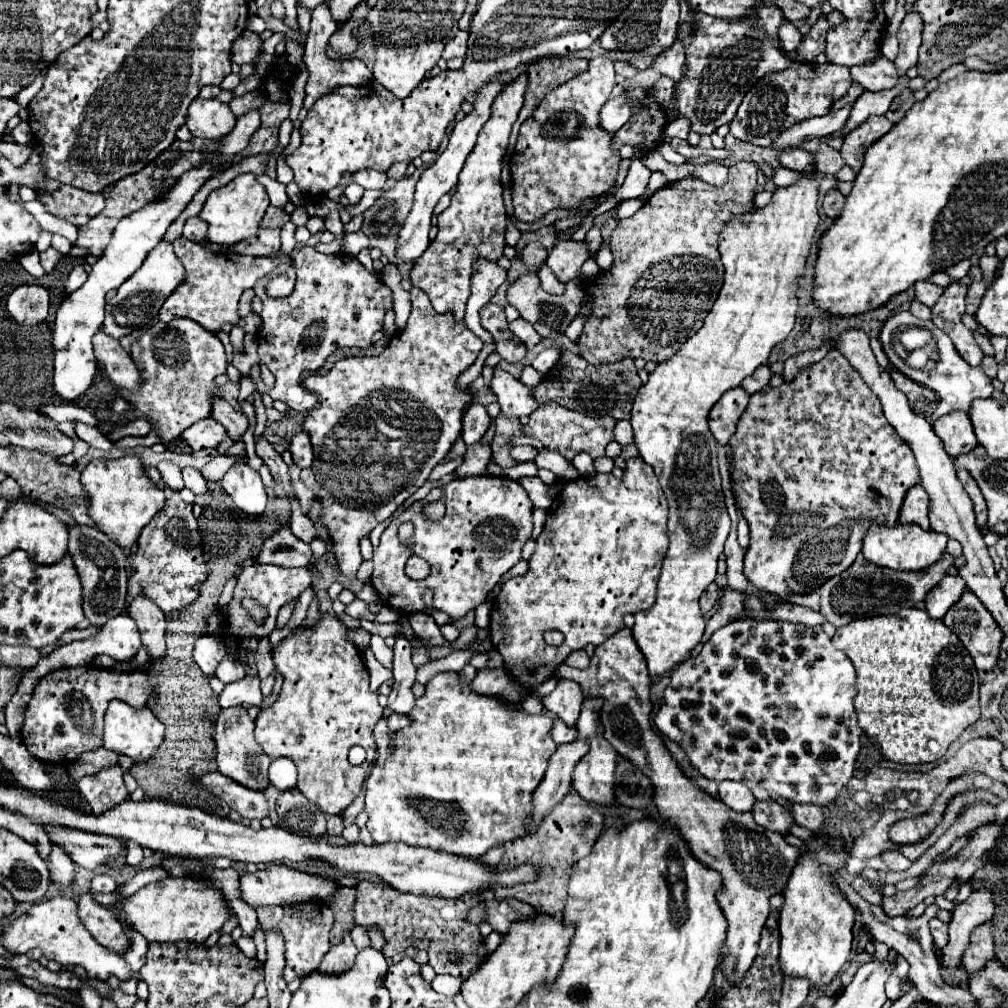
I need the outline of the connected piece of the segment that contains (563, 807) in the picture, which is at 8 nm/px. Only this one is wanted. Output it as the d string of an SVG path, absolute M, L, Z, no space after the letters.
M570 789L570 795L566 795L566 799L562 799L556 809L552 809L552 813L548 811L542 819L542 823L536 829L536 835L532 833L530 837L522 837L516 841L508 841L504 845L504 855L502 861L504 863L536 863L536 867L542 869L540 879L534 883L534 887L508 887L508 889L496 889L496 897L500 899L508 899L508 897L516 897L528 905L532 905L534 909L554 915L554 917L562 917L564 905L566 905L566 887L568 887L568 877L570 877L570 869L572 865L586 857L596 839L600 837L604 825L602 825L602 815L592 809L584 799L578 797L578 793L574 789Z

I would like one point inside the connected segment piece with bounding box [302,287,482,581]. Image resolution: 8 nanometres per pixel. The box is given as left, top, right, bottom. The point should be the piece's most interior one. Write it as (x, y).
(382, 423)

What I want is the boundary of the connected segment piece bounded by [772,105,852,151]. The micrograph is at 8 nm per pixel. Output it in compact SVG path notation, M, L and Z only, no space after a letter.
M844 105L842 109L838 111L830 111L822 117L812 117L812 119L806 119L802 121L800 125L796 123L792 129L780 133L774 143L772 143L772 149L776 151L784 151L784 149L792 149L792 147L800 147L804 141L810 141L810 139L822 139L822 137L828 137L836 131L840 131L848 117L850 117L850 111L852 111L852 105Z

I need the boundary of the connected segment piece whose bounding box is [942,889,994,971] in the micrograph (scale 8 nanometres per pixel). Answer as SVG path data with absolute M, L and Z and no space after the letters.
M974 891L962 905L956 907L950 921L950 941L944 947L942 969L956 969L962 961L962 953L970 943L970 933L974 927L986 923L994 915L994 895L984 891Z

